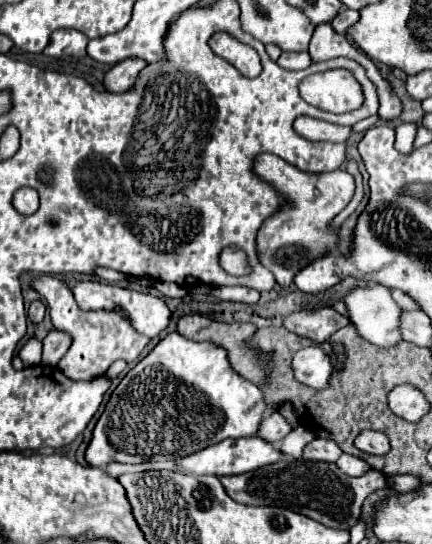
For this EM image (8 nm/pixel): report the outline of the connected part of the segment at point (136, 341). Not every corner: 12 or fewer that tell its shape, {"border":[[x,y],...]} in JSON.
{"border":[[52,276],[34,282],[54,328],[72,334],[58,362],[92,380],[150,342],[118,312],[84,312]]}

